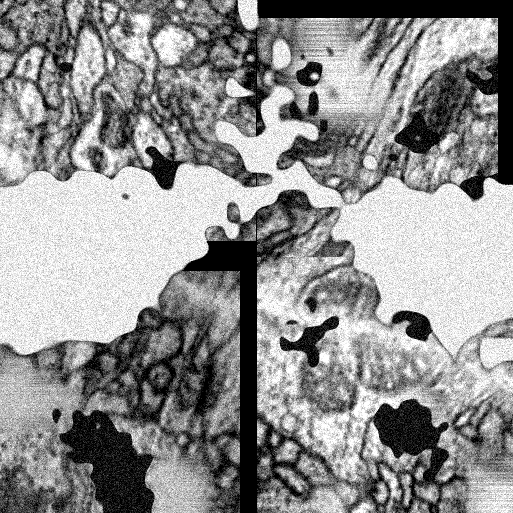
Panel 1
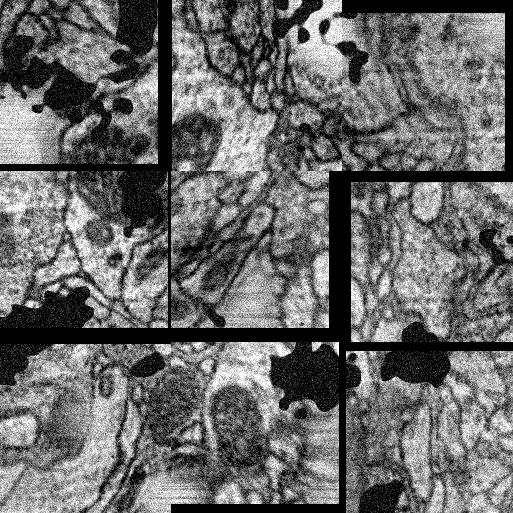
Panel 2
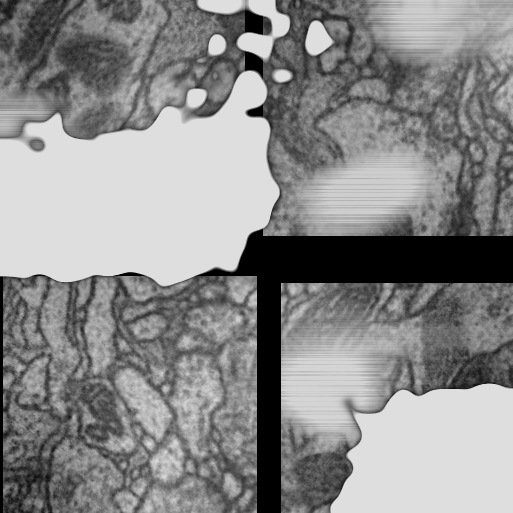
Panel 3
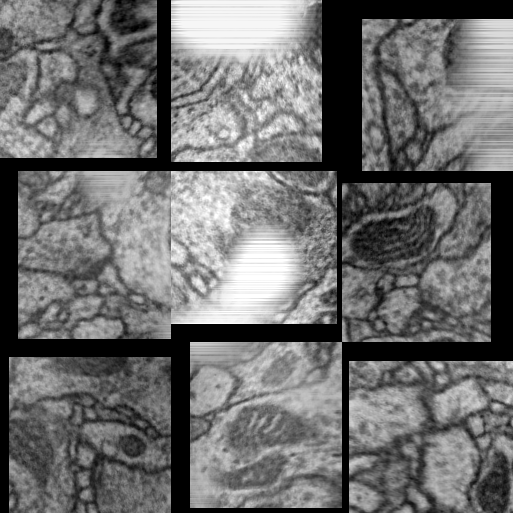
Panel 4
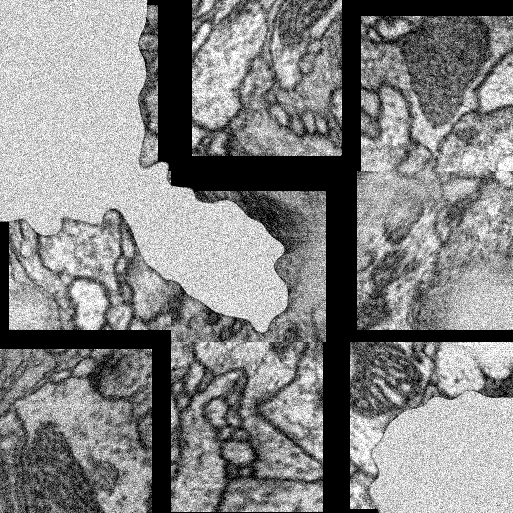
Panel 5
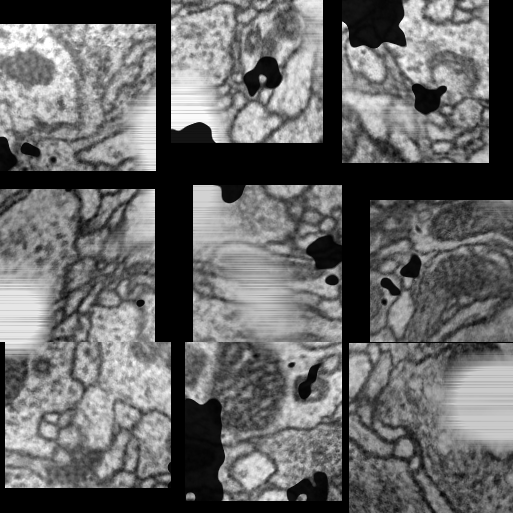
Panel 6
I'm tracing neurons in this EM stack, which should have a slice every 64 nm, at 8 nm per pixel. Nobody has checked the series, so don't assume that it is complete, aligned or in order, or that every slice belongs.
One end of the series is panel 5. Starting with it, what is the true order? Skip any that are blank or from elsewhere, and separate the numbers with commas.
5, 4, 3, 6, 2, 1

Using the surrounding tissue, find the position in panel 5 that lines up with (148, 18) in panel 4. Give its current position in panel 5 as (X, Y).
(394, 214)

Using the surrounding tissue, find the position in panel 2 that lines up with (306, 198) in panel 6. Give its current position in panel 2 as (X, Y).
(306, 292)

